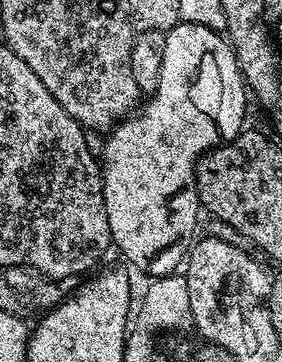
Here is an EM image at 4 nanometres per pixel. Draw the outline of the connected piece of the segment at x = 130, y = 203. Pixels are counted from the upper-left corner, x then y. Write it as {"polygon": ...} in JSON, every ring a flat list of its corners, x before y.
{"polygon":[[179,21,178,25,165,31,165,36,164,60,160,64,160,80,154,93,145,99,146,107,144,102,141,109,119,121,109,131,107,138,110,139,102,154,100,150,102,195,113,245,116,250,118,246,119,252,136,269,149,276,173,274,183,265,188,243,195,237,194,225,200,215,194,165,206,151,221,146,223,142,231,142,242,133,242,121,246,118,246,94,248,98,248,87,238,69,234,47,219,31]]}

